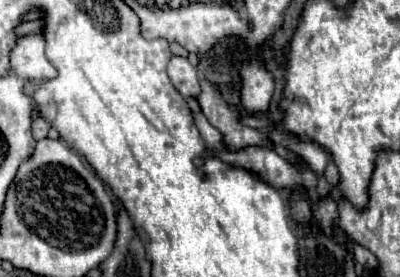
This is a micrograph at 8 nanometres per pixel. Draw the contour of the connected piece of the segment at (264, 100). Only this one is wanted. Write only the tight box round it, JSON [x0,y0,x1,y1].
[240,59,274,113]

